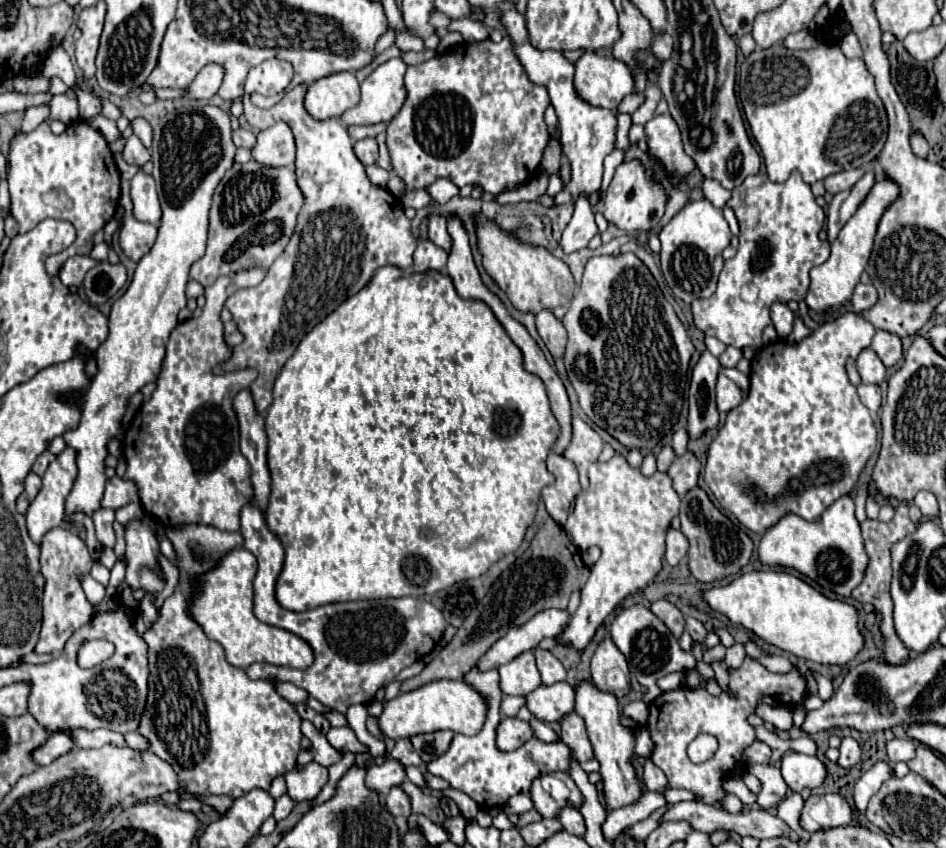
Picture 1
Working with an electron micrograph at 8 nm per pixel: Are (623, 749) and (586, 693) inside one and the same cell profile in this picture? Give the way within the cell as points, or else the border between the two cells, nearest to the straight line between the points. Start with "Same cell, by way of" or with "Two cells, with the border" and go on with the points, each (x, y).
Same cell, by way of (612, 740), (604, 715)

